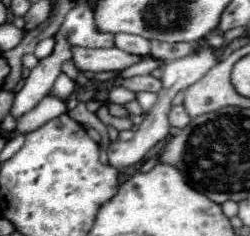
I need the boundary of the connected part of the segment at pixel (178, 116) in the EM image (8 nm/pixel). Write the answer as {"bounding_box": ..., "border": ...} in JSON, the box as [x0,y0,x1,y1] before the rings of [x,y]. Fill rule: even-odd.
{"bounding_box":[170,105,190,129],"border":[[[182,105],[172,107],[172,109],[170,109],[170,125],[182,129],[182,127],[186,127],[186,123],[190,123],[190,117],[188,117],[186,109],[184,109]]]}

